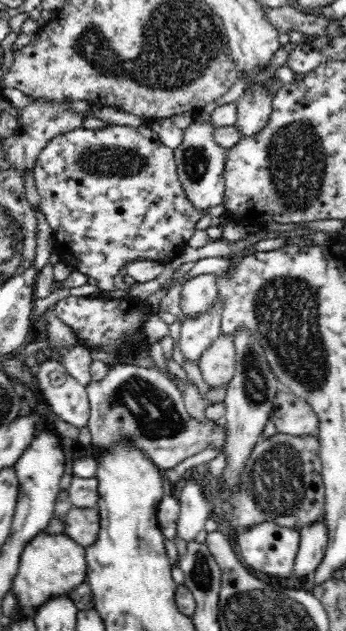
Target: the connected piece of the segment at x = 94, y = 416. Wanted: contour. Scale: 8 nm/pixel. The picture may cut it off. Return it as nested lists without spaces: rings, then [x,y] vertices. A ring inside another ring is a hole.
[[[118,363],[110,367],[102,380],[90,382],[86,387],[91,407],[87,426],[91,433],[90,443],[96,454],[125,439],[156,467],[166,470],[200,453],[210,444],[220,450],[224,445],[225,421],[221,418],[203,424],[198,422],[187,412],[181,391],[158,368]]]

